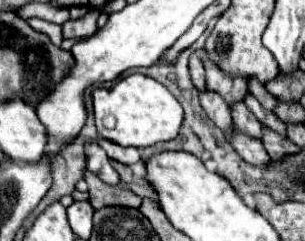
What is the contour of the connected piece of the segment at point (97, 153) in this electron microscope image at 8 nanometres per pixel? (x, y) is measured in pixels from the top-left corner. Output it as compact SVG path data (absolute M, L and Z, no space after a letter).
M86 141L84 145L84 153L86 153L86 167L98 175L104 183L108 185L118 185L120 177L114 171L114 167L110 165L108 155L104 153L104 149L98 145L98 141Z

